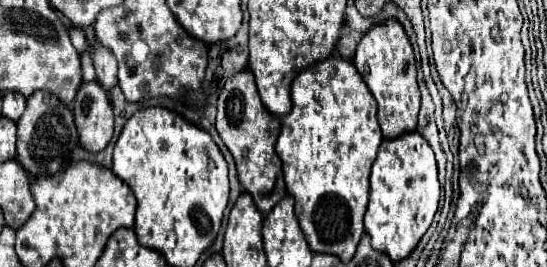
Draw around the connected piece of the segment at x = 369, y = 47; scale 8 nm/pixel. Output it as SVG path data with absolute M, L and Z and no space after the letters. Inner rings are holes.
M387 19L381 25L373 25L357 45L357 53L353 57L353 65L359 75L371 89L377 105L379 105L379 125L385 139L395 139L403 133L417 129L417 113L419 113L419 87L417 87L417 69L415 55L405 35L403 25L397 19Z

